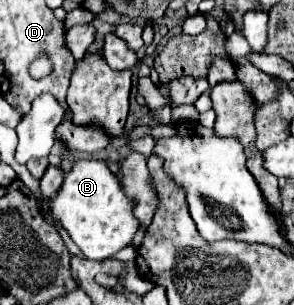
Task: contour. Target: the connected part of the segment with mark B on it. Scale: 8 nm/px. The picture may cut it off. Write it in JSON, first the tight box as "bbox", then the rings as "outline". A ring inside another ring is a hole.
{"bbox":[53,160,139,262],"outline":[[[79,160],[65,176],[61,190],[53,200],[53,214],[59,218],[85,258],[101,262],[131,244],[131,238],[139,228],[135,204],[137,202],[125,194],[121,180],[109,170],[105,162]]]}

